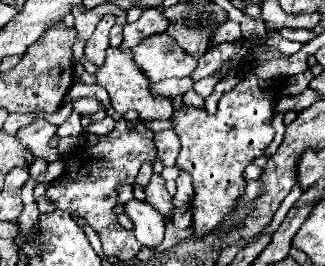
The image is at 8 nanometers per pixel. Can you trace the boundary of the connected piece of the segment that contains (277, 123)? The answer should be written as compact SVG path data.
M276 114L272 119L272 126L275 129L275 137L265 150L265 155L273 155L278 150L280 144L283 142L286 125L283 122L283 115Z

